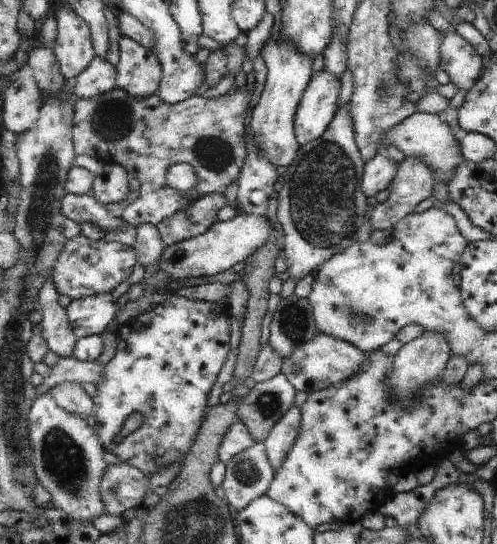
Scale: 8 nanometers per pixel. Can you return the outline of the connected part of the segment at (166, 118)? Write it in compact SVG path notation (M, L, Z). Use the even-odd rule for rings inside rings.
M119 86L90 99L79 97L76 100L73 127L75 150L77 155L96 156L104 163L120 164L127 169L131 177L139 179L142 187L134 196L134 202L126 206L121 217L136 228L145 223L157 227L165 219L183 210L191 200L213 193L225 194L227 188L240 179L248 155L247 143L243 142L243 138L245 133L249 132L248 127L245 126L249 94L240 89L236 91L234 96L221 96L216 100L193 96L174 105L167 104L157 94L148 97L130 95L127 90ZM175 163L189 163L193 166L199 179L195 193L182 193L167 184L169 167Z

